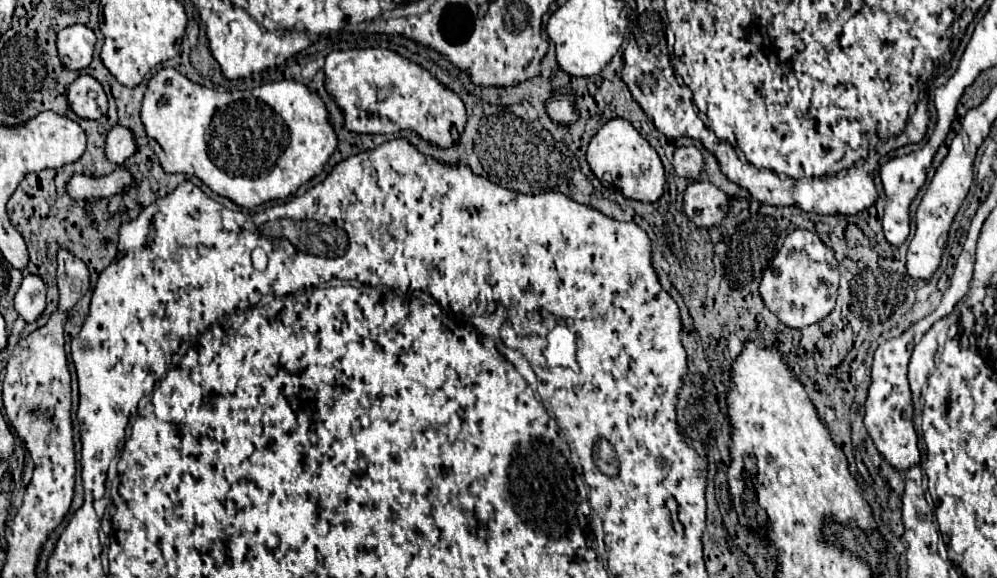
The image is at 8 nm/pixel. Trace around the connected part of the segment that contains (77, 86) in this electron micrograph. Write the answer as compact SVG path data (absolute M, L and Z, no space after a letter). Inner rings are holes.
M81 74L71 86L69 86L69 106L79 118L97 120L107 112L107 98L101 88L101 84L89 76ZM89 92L95 92L95 96L89 96Z

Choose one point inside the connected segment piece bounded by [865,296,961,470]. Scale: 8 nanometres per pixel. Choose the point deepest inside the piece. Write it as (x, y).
(888, 411)

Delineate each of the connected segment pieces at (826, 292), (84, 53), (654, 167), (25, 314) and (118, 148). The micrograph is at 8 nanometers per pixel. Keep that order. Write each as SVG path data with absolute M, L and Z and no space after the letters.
M801 228L793 230L773 258L771 270L773 276L763 276L759 292L765 306L769 306L769 310L773 310L773 314L777 314L777 318L787 326L805 328L823 320L835 308L841 270L833 248L825 244L817 232Z
M73 24L57 34L57 52L67 70L83 70L93 58L95 34L83 24Z
M613 118L591 138L587 148L587 164L601 180L603 172L611 172L617 192L639 202L657 202L665 188L665 170L657 152L643 140L637 130L623 118Z
M27 274L15 294L15 310L25 322L37 322L45 310L45 284L39 276Z
M115 124L115 126L109 130L109 134L105 136L105 146L103 146L103 150L105 150L107 160L111 160L111 162L115 162L117 166L121 166L129 156L135 154L137 148L135 148L133 134L131 134L125 126Z

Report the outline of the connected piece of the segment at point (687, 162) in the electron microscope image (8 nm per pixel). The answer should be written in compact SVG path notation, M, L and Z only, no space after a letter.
M695 146L677 148L677 152L673 156L673 168L675 168L677 176L695 180L697 174L701 172L701 166L703 166L703 158Z

